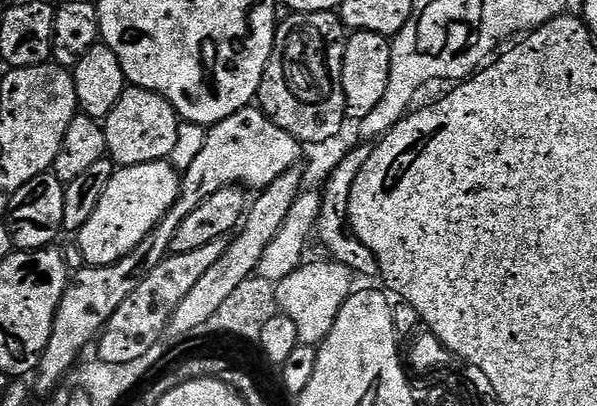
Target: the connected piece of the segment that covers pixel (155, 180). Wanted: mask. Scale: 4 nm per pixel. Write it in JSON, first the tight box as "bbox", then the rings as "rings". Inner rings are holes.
{"bbox":[79,160,181,266],"rings":[[[168,160],[114,169],[111,184],[107,184],[107,192],[99,200],[99,208],[95,208],[91,220],[79,232],[79,245],[86,263],[111,266],[130,254],[161,223],[163,216],[167,216],[180,191],[181,174]]]}

